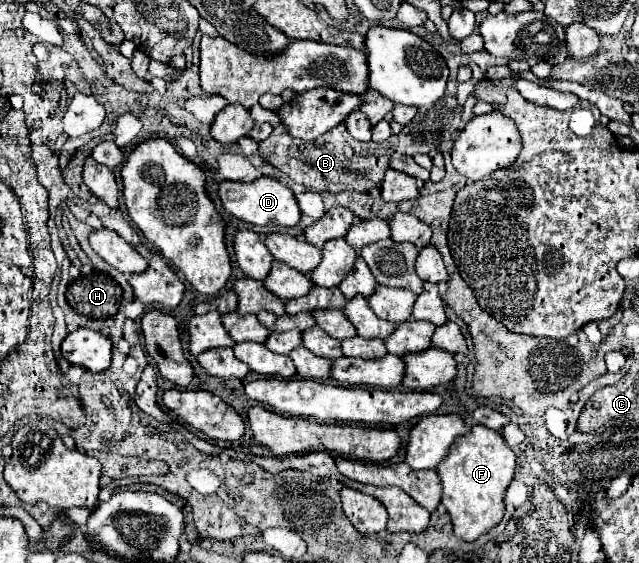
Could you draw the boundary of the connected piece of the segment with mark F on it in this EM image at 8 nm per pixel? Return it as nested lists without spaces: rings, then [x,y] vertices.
[[[472,426],[472,430],[464,436],[458,436],[450,448],[450,456],[446,456],[436,472],[440,476],[440,484],[442,484],[442,504],[448,510],[450,518],[452,518],[452,526],[454,526],[454,534],[460,540],[472,542],[476,540],[480,534],[484,534],[486,530],[490,530],[492,526],[496,526],[502,516],[504,516],[504,492],[508,488],[508,484],[514,478],[514,452],[510,448],[506,448],[504,438],[500,432],[490,430],[486,426]]]

